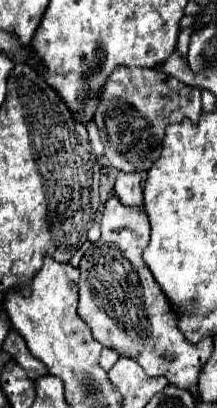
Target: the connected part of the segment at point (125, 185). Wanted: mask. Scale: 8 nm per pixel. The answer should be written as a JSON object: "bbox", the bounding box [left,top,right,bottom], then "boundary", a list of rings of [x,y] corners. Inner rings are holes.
{"bbox":[115,173,143,209],"boundary":[[[119,173],[115,181],[115,195],[127,207],[143,209],[143,189],[141,189],[141,173]]]}

